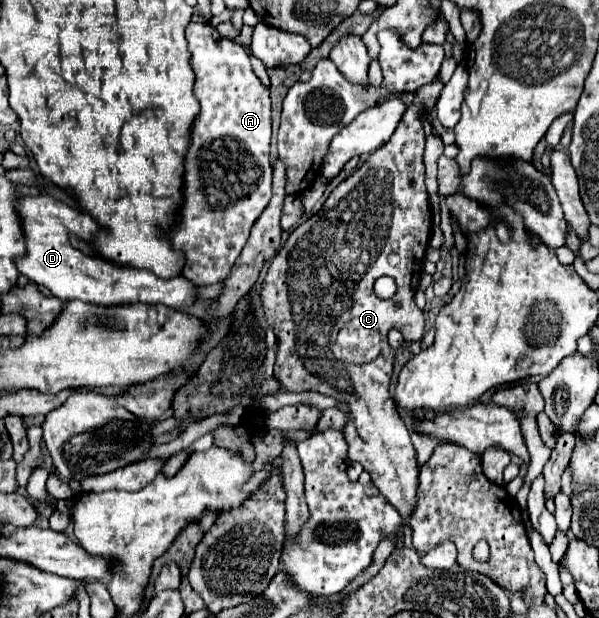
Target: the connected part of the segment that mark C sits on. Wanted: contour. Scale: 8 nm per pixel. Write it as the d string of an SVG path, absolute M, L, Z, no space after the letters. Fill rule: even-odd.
M435 78L415 92L413 104L403 114L395 134L387 144L377 148L369 158L347 176L325 200L323 208L309 220L299 224L287 242L279 248L267 270L261 286L261 304L267 324L277 336L275 378L289 392L317 390L347 406L349 420L343 426L343 436L349 444L349 462L359 462L369 474L379 492L399 510L405 524L409 524L417 502L419 464L415 446L409 438L405 422L395 410L389 394L389 380L393 372L393 348L387 342L387 332L397 328L406 343L420 341L425 334L423 310L415 304L415 290L423 274L425 254L431 236L429 192L425 186L425 112L435 108L443 82ZM379 276L391 276L397 282L397 294L389 300L379 300L373 292L373 282Z

